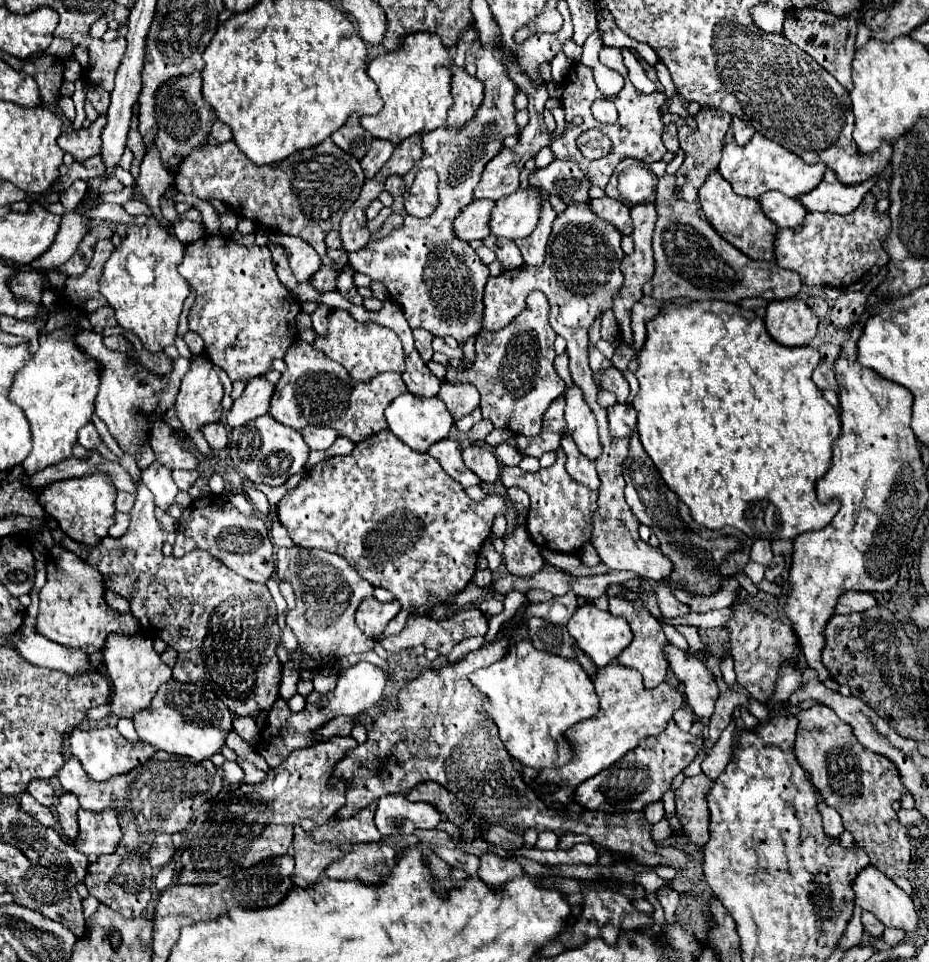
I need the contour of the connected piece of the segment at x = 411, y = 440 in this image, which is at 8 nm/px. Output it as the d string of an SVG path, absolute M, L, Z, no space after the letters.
M403 393L399 395L385 411L387 423L391 433L401 439L405 445L409 445L415 451L425 453L433 443L437 443L439 439L447 437L449 429L453 427L453 417L447 411L445 403L439 397L417 397L413 393Z

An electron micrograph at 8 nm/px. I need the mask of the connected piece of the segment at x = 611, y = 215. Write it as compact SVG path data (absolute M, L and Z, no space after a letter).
M601 197L601 199L591 199L591 211L601 217L603 221L611 223L621 235L631 235L633 223L629 217L629 207L623 205L621 201L615 201L611 197Z

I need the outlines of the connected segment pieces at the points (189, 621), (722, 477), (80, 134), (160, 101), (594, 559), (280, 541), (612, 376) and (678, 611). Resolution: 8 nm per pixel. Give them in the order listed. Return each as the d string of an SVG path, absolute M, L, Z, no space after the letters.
M139 481L135 483L137 501L131 509L131 525L127 533L119 539L105 537L99 547L83 547L73 539L67 539L59 529L47 529L39 533L43 543L61 545L67 551L75 553L81 561L91 565L103 575L105 587L125 597L131 605L131 613L139 619L141 633L147 637L159 637L177 653L177 663L173 667L173 677L181 683L195 683L211 689L235 717L261 717L271 709L271 703L277 699L277 689L281 683L281 661L275 653L279 645L279 625L277 625L277 609L275 601L267 589L267 585L259 585L239 577L235 571L223 567L213 555L207 551L193 549L183 557L165 557L163 547L163 531L159 521L155 519L155 503L151 491Z
M695 301L687 307L683 305L667 305L661 309L661 313L647 323L647 341L643 349L639 351L639 393L633 399L633 407L637 411L637 431L641 437L641 443L651 457L653 465L659 469L663 481L671 491L679 495L679 499L689 507L691 517L707 527L707 529L721 529L725 525L735 527L743 531L751 539L795 539L801 533L823 529L839 511L839 503L819 503L815 493L817 479L827 473L831 463L831 443L841 433L839 413L833 409L831 403L825 401L819 387L811 381L811 373L819 363L819 353L809 347L785 347L773 341L765 329L763 319L759 319L753 311L741 309L735 303L723 303L723 301Z
M99 117L87 129L77 129L77 131L71 129L71 131L63 133L57 139L57 145L63 151L71 153L77 161L95 157L101 151L101 129L103 129L103 123L107 123L107 117Z
M193 71L191 75L181 75L177 79L169 79L155 93L155 115L157 115L157 135L155 147L159 149L161 163L165 169L179 167L185 157L189 157L195 149L207 145L207 135L217 121L217 113L201 95L201 73Z
M591 541L581 547L581 561L585 565L599 565L599 555L597 555L597 551L595 551L595 547L593 547Z
M273 521L271 523L271 541L277 545L277 547L291 547L293 545L293 541L289 539L289 535L287 535L287 531L285 531L285 527L279 523L279 521Z
M605 371L601 377L601 387L605 387L607 391L613 391L619 403L625 403L629 395L629 383L621 371Z
M659 583L655 587L651 587L655 593L657 593L657 603L659 603L659 609L665 617L673 619L673 617L683 617L683 615L689 615L689 607L679 603L673 593L671 593L671 587L667 587L665 583Z

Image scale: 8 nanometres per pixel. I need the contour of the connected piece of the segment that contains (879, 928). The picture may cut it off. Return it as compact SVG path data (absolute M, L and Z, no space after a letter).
M863 911L863 927L865 927L865 931L871 935L871 937L881 937L881 933L883 933L883 923L879 923L879 919L875 917L875 915L871 915L869 911L865 913Z

